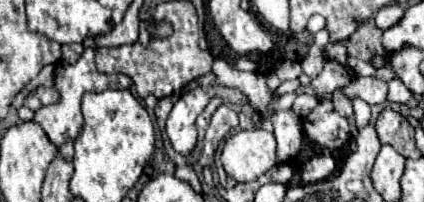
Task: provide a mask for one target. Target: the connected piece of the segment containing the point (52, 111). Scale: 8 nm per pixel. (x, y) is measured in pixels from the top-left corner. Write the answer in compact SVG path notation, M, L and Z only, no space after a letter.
M85 48L85 52L81 54L81 58L75 64L69 64L69 62L61 60L55 66L55 88L61 94L59 102L39 108L35 112L33 122L37 122L45 130L49 140L59 148L67 138L75 138L79 134L79 130L81 130L81 124L83 124L81 98L83 98L83 94L85 92L99 92L99 90L117 88L117 76L109 76L109 74L97 72L97 68L95 68L95 50L93 48Z

